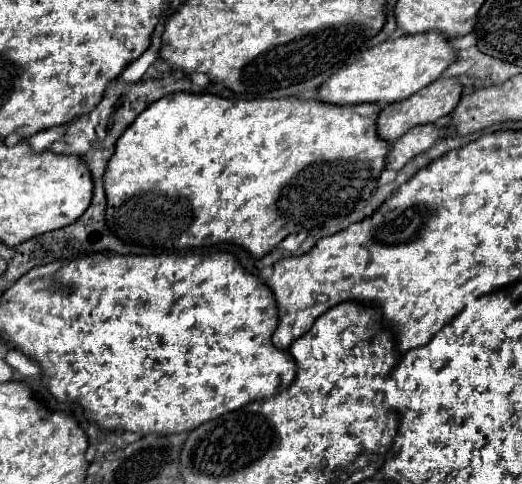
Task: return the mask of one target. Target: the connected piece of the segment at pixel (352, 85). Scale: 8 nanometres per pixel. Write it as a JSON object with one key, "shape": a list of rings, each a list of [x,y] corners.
{"shape":[[[426,32],[416,36],[400,36],[394,40],[386,40],[378,46],[372,46],[360,52],[354,60],[334,72],[320,88],[318,88],[318,102],[334,104],[334,106],[348,106],[348,104],[392,104],[412,96],[420,88],[432,84],[440,78],[440,74],[454,62],[456,50],[450,42],[438,32]]]}

